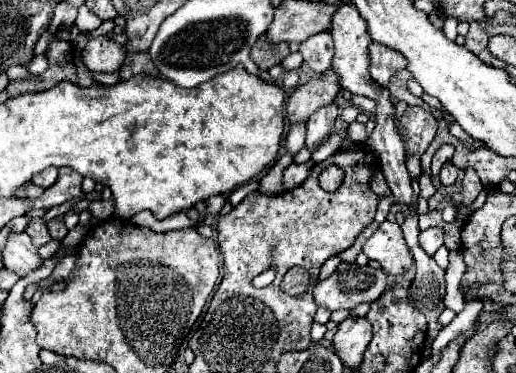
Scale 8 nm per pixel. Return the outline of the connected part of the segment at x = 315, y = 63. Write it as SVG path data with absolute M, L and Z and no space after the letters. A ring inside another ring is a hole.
M319 32L309 36L305 42L301 42L299 52L303 54L303 60L311 66L315 74L323 74L331 68L333 60L333 44L331 44L331 32Z

